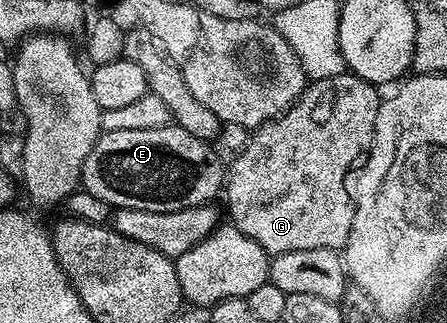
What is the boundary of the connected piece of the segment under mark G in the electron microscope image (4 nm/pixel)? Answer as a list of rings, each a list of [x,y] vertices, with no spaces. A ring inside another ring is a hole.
[[[345,73],[336,77],[328,77],[326,80],[316,80],[307,86],[298,101],[294,103],[283,115],[276,119],[270,119],[253,132],[254,135],[246,143],[246,148],[234,159],[234,164],[229,164],[228,174],[224,179],[224,199],[226,195],[226,211],[230,214],[229,222],[240,233],[252,237],[256,245],[266,250],[267,255],[273,257],[280,253],[296,253],[300,249],[332,249],[338,251],[345,248],[348,241],[348,233],[352,233],[352,217],[354,216],[354,201],[352,191],[346,188],[346,174],[354,162],[357,164],[369,152],[374,134],[376,133],[376,113],[380,109],[383,96],[378,95],[379,88],[375,84],[364,81],[353,73]]]

